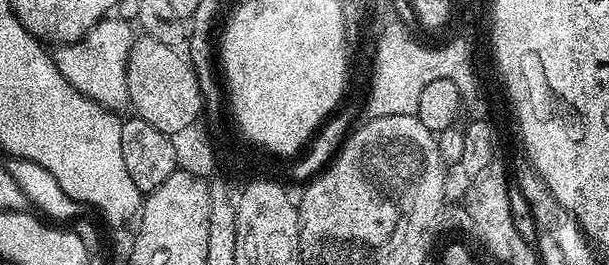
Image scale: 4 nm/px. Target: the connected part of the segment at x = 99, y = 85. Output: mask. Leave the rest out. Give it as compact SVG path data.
M107 16L78 41L59 45L52 57L58 63L58 70L82 94L87 94L92 101L99 102L108 110L122 112L130 106L126 69L136 41L136 30L134 34L133 29L135 27L122 18Z

